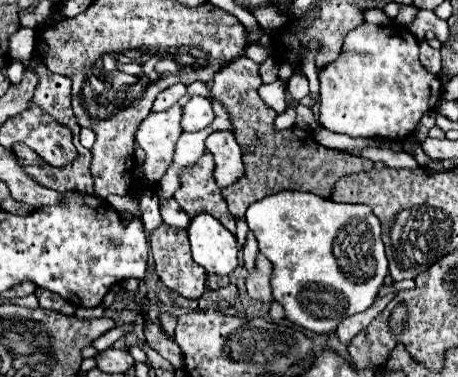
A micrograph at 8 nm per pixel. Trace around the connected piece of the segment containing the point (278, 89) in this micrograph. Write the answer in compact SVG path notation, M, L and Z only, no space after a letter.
M277 79L270 84L262 84L258 89L258 94L261 99L269 106L272 107L278 114L284 112L286 106L283 102L283 93L286 91L286 84Z

